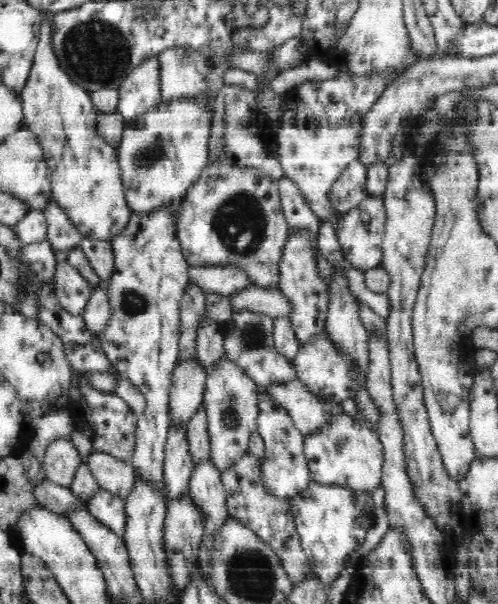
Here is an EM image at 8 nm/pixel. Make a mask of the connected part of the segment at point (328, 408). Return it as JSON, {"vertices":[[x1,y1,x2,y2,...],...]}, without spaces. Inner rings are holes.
{"vertices":[[296,378,264,389,277,405,287,411,304,436,315,433,333,414,343,413,341,404,321,402]]}

